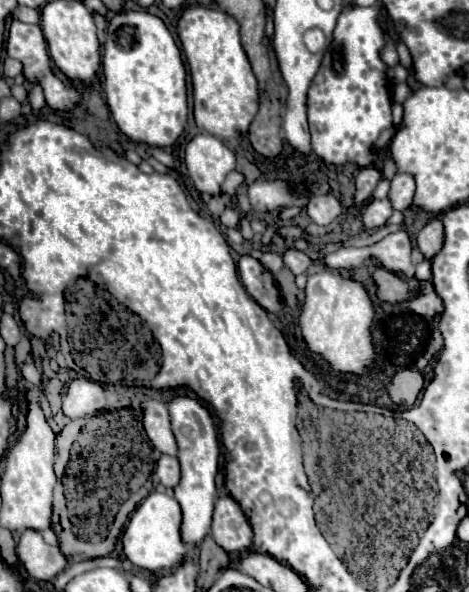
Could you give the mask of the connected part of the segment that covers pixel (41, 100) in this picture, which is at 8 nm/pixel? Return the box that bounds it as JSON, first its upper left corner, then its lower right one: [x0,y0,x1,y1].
[29,83,45,109]

